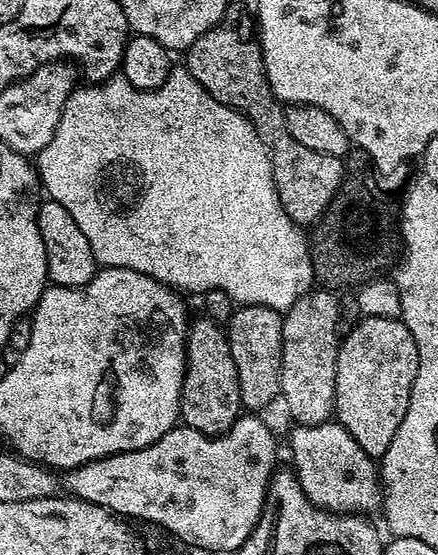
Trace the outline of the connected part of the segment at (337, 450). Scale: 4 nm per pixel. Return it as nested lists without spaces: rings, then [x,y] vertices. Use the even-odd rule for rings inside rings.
[[[330,419],[321,424],[301,424],[293,429],[292,437],[288,440],[292,447],[290,468],[311,504],[333,514],[369,514],[381,507],[382,480],[378,475],[377,461],[368,456],[358,442],[354,442],[354,438],[341,424]]]

